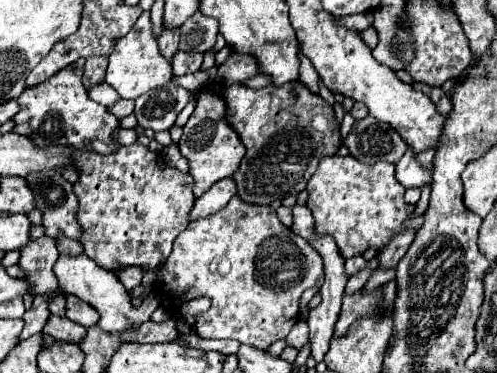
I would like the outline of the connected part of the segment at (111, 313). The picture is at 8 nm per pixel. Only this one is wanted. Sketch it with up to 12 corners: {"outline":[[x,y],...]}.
{"outline":[[88,255],[62,257],[54,273],[64,293],[100,313],[98,327],[124,333],[150,321],[160,305],[150,291],[144,309],[108,269]]}

